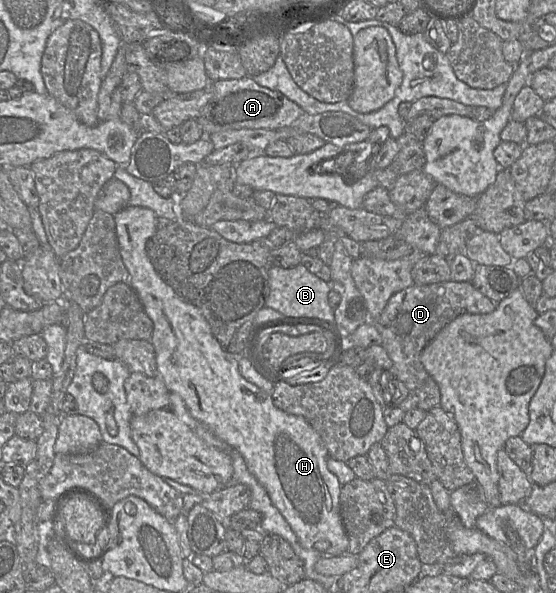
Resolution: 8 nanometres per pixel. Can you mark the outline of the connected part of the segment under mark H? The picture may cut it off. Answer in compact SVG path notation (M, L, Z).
M127 205L114 214L114 220L120 254L130 274L130 286L138 294L154 325L151 343L155 349L159 377L171 393L182 397L196 420L240 452L248 470L266 489L272 503L288 522L302 547L317 550L324 556L345 554L349 540L340 515L342 486L337 476L327 468L329 454L319 434L305 418L278 409L271 395L247 381L239 370L239 355L224 351L199 309L182 300L155 271L146 253L147 241L158 230L155 212L147 207Z

